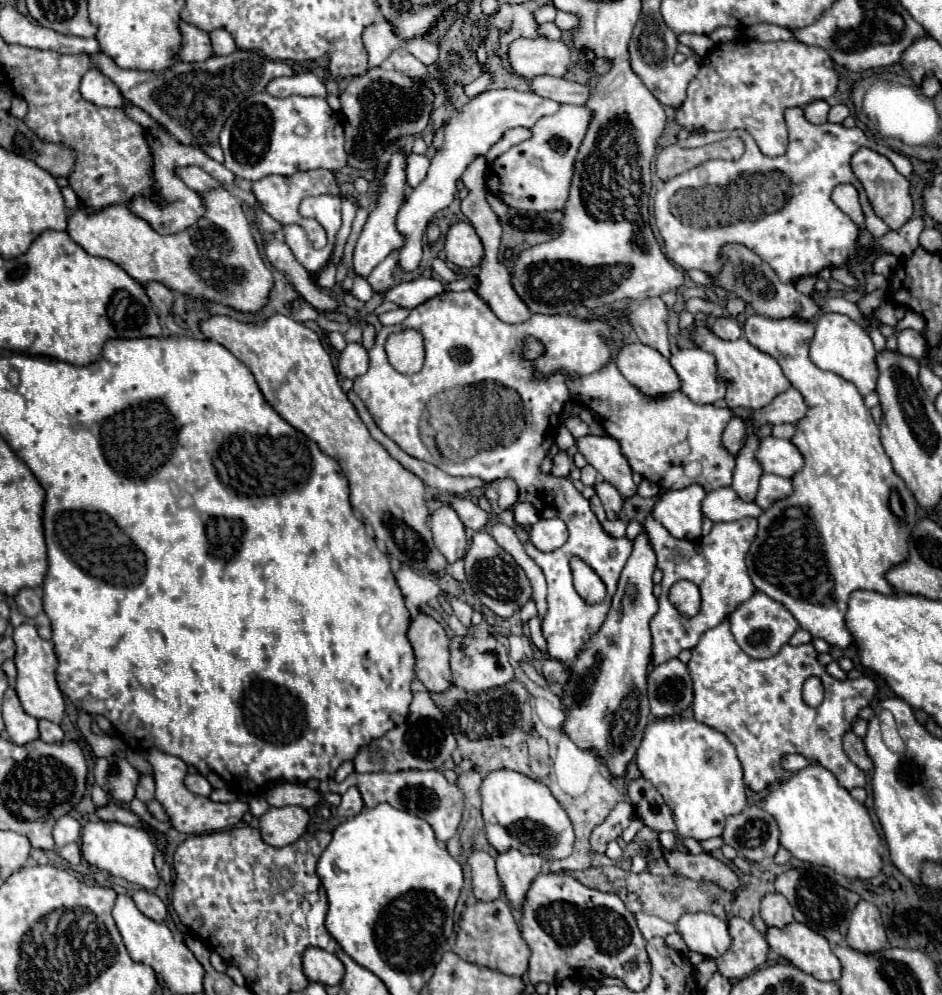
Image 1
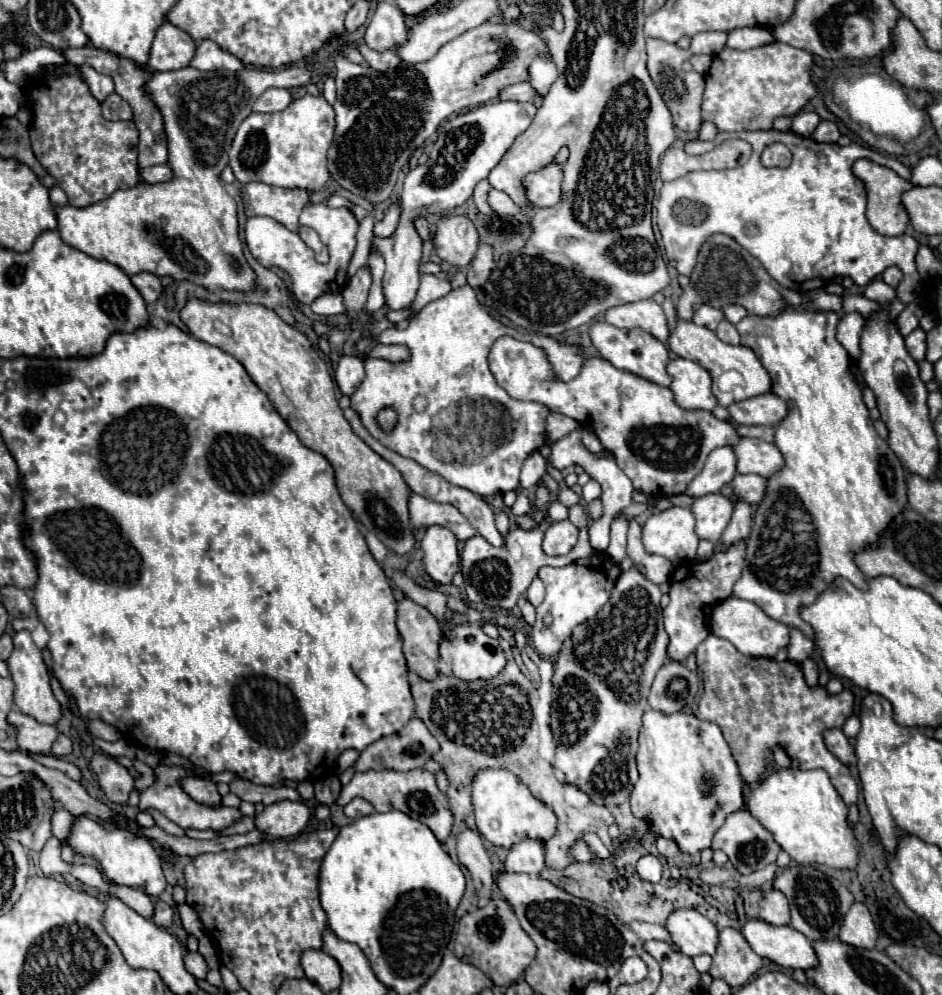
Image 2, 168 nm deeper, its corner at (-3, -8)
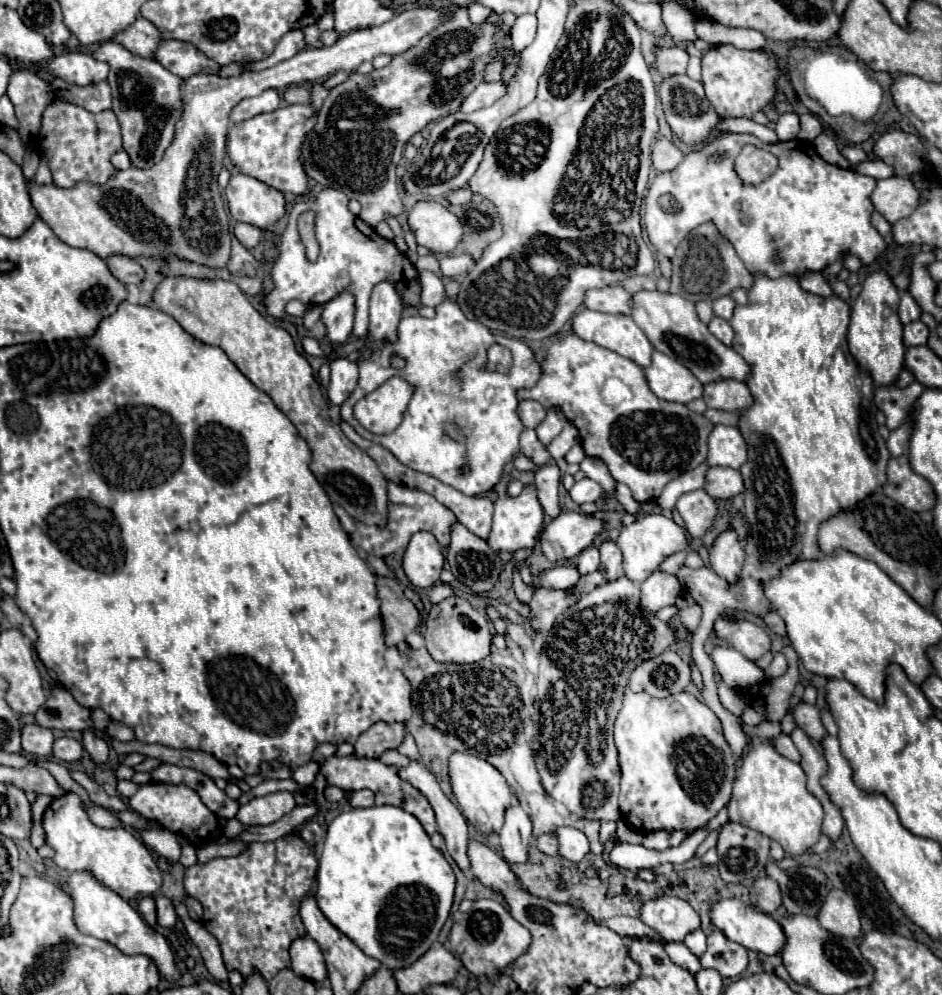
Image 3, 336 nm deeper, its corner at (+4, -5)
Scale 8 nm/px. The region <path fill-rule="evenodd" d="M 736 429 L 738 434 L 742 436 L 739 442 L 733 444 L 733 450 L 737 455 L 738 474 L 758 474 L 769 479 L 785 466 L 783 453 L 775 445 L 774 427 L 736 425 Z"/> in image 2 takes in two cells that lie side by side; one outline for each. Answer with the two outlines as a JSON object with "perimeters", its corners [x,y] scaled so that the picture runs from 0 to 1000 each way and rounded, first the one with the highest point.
{"perimeters":[[[[781,427],[781,431],[788,439],[807,440],[811,444],[823,445],[822,429]]],[[[788,439],[778,446],[778,452],[782,457],[783,476],[805,476],[816,481],[833,468],[826,448],[807,440]]]]}

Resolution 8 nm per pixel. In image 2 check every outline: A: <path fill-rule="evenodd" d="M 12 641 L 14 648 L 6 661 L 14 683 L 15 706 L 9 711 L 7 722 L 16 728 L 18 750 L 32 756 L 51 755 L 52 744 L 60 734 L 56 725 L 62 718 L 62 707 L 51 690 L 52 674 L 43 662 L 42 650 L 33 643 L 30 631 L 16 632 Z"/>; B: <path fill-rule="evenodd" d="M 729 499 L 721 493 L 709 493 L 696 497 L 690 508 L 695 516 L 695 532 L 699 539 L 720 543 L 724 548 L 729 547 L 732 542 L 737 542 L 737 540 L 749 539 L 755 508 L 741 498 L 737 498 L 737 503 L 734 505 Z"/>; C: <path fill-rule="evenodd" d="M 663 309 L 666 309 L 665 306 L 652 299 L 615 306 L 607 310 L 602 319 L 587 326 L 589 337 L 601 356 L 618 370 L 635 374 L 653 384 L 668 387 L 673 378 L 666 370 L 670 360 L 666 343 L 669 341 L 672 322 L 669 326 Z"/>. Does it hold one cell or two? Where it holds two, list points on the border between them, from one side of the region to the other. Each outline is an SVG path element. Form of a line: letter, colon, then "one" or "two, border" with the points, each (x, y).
A: two, border (14, 706), (41, 723), (55, 726)
B: two, border (734, 505), (730, 520), (718, 542)
C: two, border (602, 319), (624, 329), (643, 329), (665, 344)

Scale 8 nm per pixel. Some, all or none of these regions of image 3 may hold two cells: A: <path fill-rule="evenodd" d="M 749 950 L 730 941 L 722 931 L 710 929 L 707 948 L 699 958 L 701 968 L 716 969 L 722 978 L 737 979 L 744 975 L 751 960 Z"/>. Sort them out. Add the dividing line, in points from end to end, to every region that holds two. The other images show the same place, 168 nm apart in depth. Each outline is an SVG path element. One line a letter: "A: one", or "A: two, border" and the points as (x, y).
A: one

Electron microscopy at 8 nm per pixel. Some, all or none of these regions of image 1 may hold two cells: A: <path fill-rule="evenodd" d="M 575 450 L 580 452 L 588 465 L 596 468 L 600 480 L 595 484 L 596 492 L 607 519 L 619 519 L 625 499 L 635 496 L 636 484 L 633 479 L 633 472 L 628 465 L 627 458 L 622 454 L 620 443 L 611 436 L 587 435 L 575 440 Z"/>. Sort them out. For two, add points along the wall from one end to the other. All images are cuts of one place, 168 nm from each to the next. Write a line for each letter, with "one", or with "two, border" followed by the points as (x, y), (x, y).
A: two, border (600, 480), (607, 481), (624, 499)

